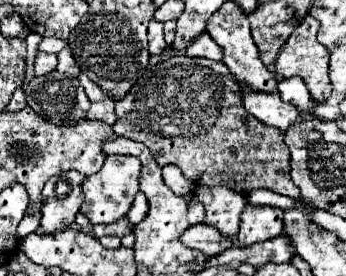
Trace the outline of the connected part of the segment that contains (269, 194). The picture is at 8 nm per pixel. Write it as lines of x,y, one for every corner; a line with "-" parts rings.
258,189
258,191
250,191
248,195
248,203
250,205
270,205
270,207
278,207
278,209
288,209
292,207
296,201
282,197
274,191
266,191
266,189

